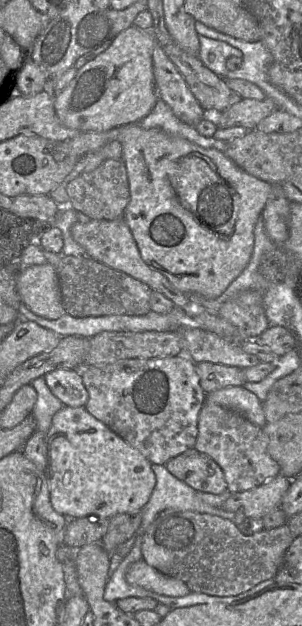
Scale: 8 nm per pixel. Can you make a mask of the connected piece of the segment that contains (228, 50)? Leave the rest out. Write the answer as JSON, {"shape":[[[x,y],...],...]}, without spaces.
{"shape":[[[199,35],[199,58],[203,64],[223,79],[229,78],[226,61],[229,57],[241,57],[242,52],[226,42]]]}

